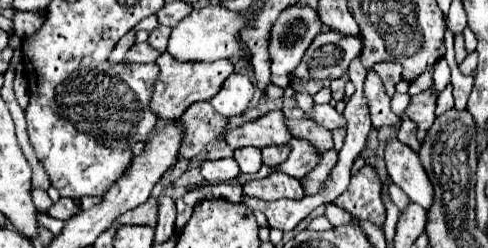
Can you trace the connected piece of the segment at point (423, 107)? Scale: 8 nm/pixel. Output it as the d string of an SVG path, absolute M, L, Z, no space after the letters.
M429 89L429 91L423 91L423 93L415 95L411 99L411 105L405 109L407 117L417 125L417 139L419 141L425 139L429 127L435 121L435 115L433 115L433 111L435 111L435 99L437 99L435 91Z

